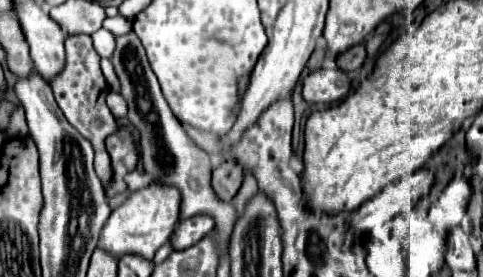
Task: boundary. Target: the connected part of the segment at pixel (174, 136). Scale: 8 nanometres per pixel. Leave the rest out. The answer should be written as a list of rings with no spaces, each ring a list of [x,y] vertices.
[[[132,33],[116,37],[116,51],[112,55],[112,65],[116,69],[116,75],[122,83],[122,97],[128,103],[128,121],[138,131],[140,141],[140,159],[144,165],[144,171],[152,177],[152,181],[162,181],[166,185],[174,185],[182,193],[182,209],[180,219],[192,217],[192,215],[210,215],[214,217],[216,226],[216,243],[220,253],[224,251],[224,243],[232,231],[236,211],[232,203],[224,203],[216,199],[216,193],[212,193],[210,187],[210,173],[212,173],[212,161],[210,155],[198,149],[190,137],[184,133],[182,125],[176,121],[174,113],[170,111],[156,75],[152,73],[144,47],[140,39]]]

